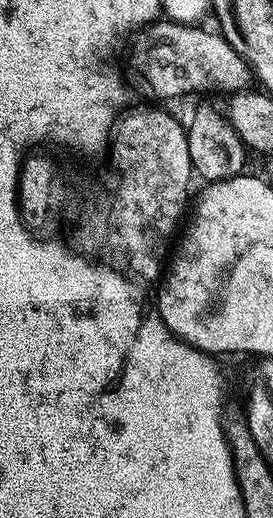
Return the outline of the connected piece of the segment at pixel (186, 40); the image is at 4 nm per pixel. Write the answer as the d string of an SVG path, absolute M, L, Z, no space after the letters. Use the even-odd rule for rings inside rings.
M157 19L130 34L130 55L127 69L137 90L155 99L175 99L205 90L210 83L227 93L248 88L253 81L253 70L230 41L220 32L203 29L201 25L185 25L170 19Z

